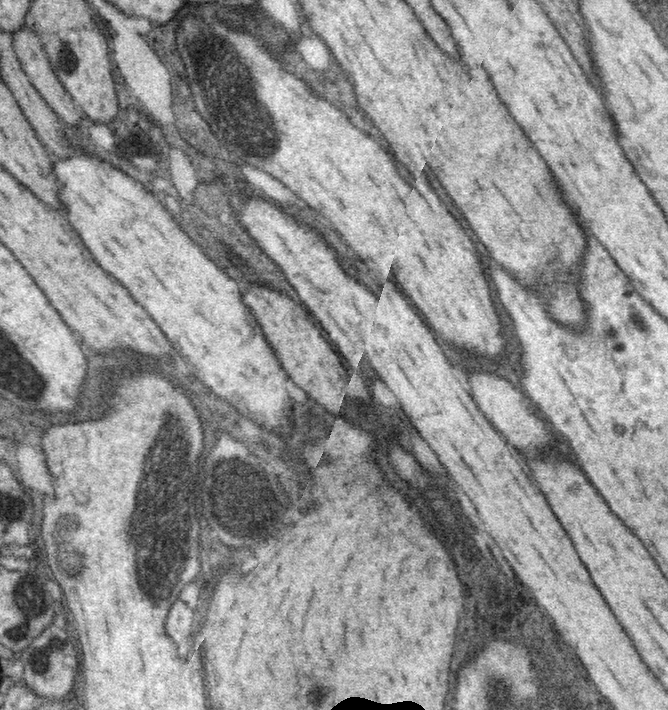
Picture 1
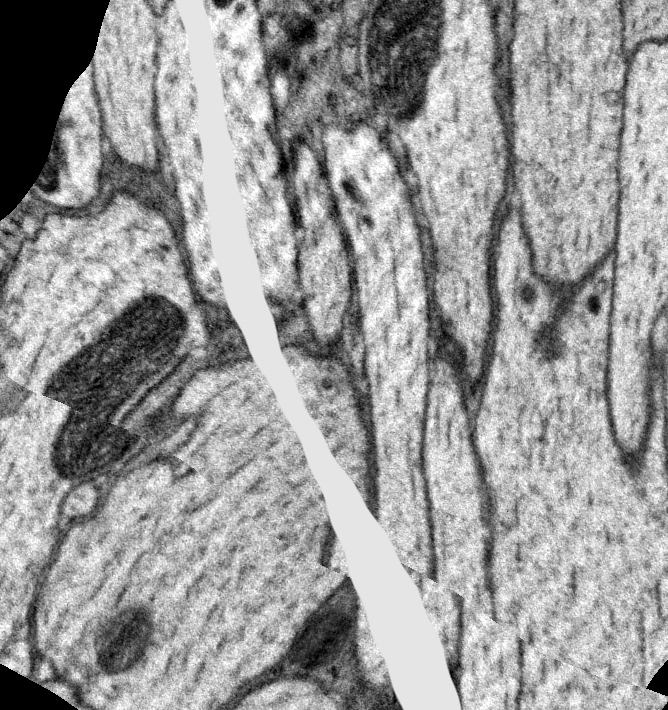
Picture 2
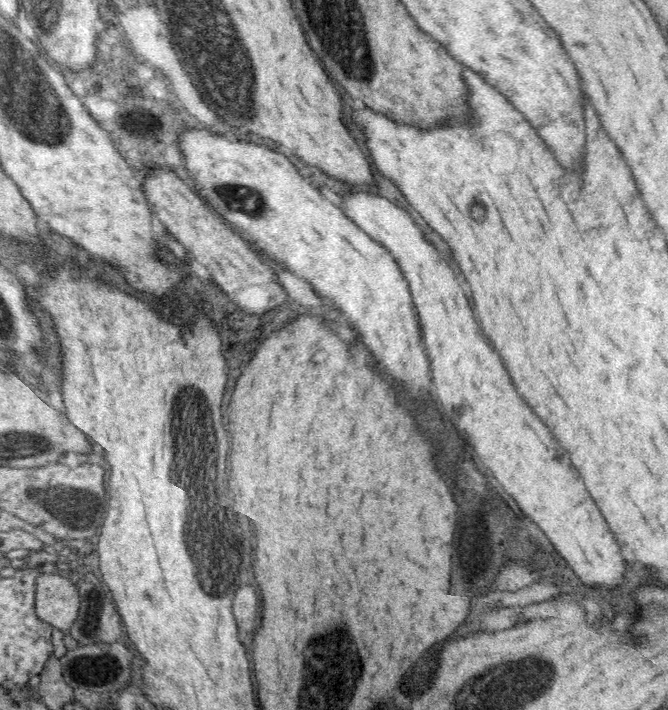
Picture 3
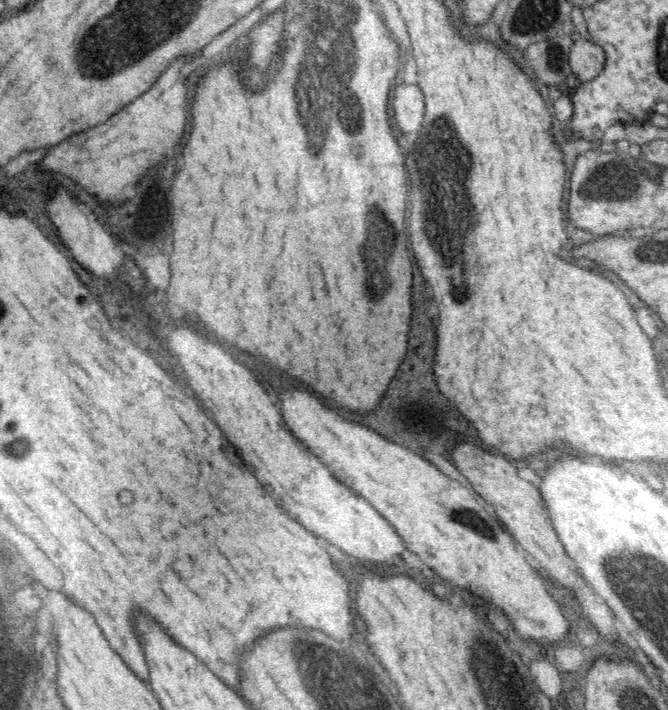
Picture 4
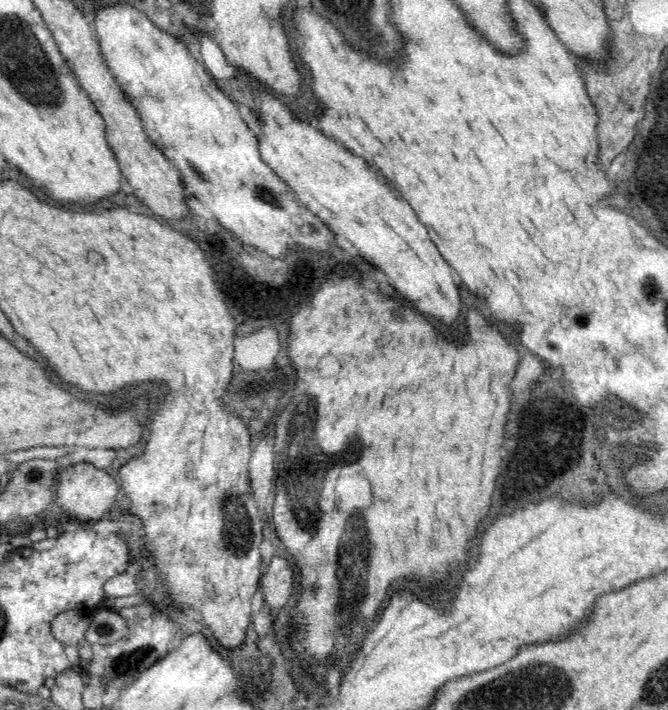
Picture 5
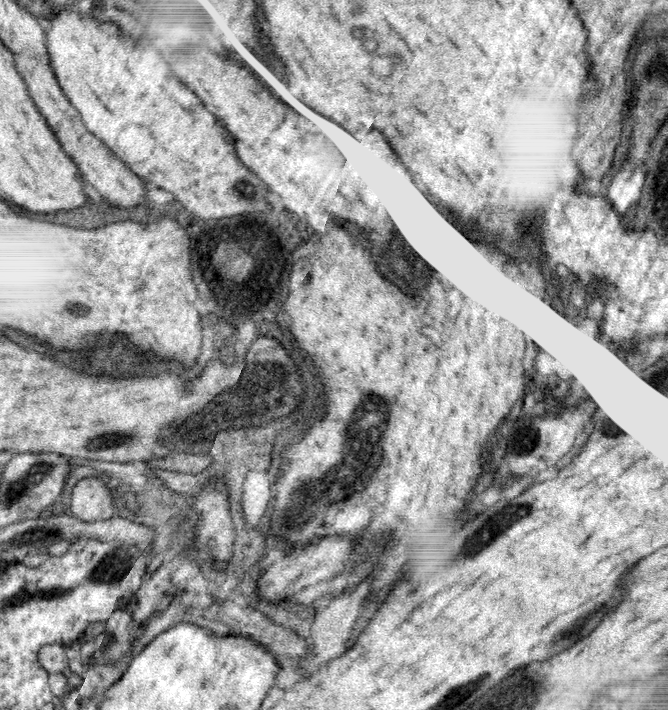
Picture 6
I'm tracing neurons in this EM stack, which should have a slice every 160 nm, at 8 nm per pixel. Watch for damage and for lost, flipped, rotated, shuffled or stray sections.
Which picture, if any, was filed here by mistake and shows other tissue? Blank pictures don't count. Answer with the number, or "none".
none

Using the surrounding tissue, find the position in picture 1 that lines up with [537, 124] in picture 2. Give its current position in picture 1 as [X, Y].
[369, 75]

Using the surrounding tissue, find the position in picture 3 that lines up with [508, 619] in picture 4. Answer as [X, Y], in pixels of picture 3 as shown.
[187, 86]

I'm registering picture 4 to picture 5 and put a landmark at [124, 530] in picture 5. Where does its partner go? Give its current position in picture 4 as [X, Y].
[537, 160]

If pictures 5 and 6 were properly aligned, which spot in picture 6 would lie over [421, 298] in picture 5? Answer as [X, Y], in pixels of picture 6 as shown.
[402, 297]

